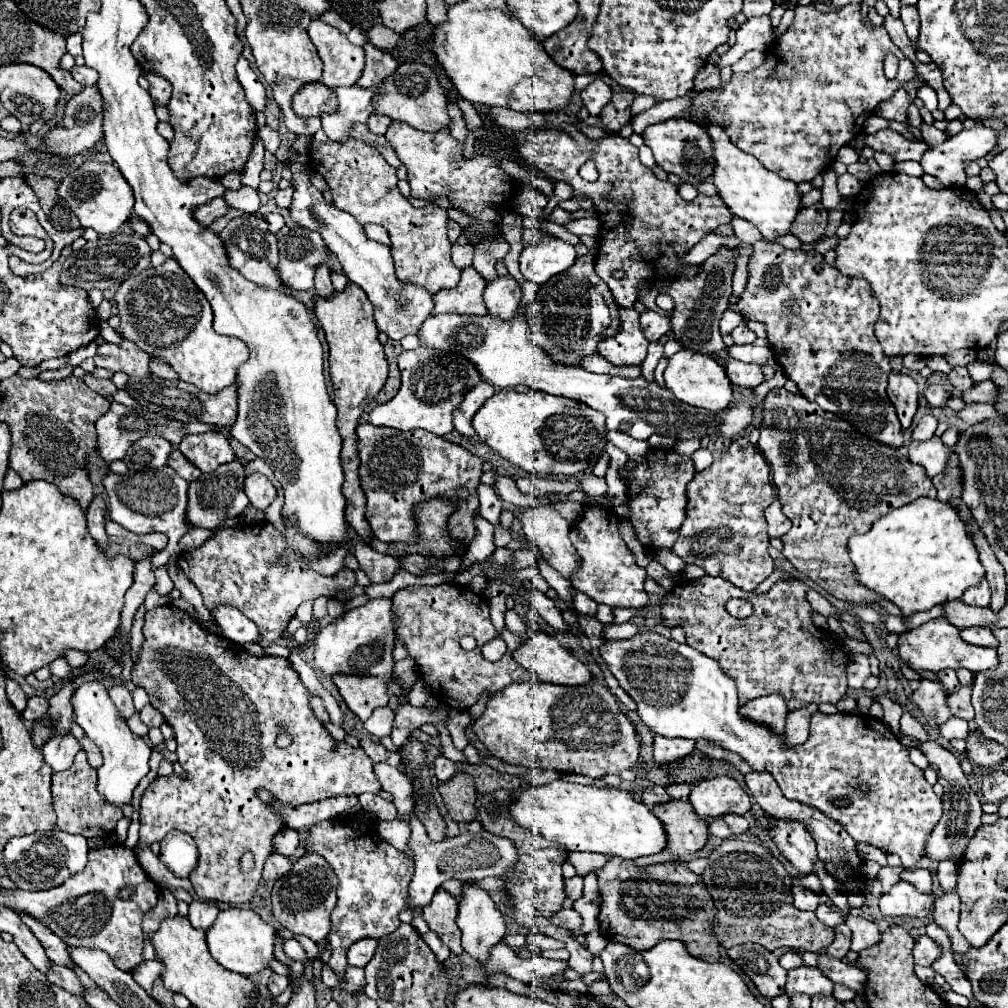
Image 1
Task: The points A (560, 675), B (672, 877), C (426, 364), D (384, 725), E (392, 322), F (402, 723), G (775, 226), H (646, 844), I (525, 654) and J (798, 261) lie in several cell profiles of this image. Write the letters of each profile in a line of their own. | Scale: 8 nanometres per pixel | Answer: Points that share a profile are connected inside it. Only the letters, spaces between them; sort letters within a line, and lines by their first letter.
A I
B
C
D
E
F
G
H
J

